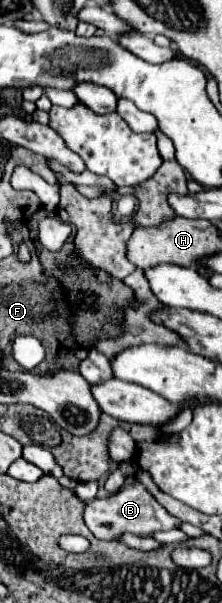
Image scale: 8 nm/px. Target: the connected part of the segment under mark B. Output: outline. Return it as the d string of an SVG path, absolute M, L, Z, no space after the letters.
M131 482L107 498L95 498L93 502L89 502L85 506L83 520L87 528L101 540L117 540L123 532L133 532L137 536L149 536L157 530L177 528L181 524L181 520L171 516L139 482Z

